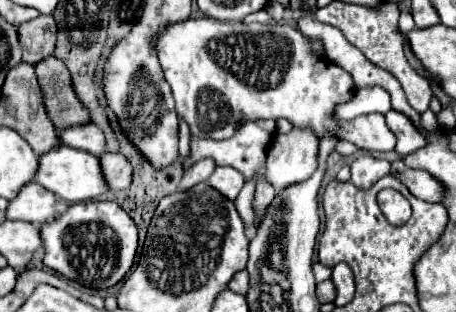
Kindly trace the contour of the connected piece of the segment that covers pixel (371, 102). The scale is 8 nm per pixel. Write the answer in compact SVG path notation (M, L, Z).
M365 87L359 89L349 103L339 105L335 117L349 121L361 113L387 113L389 109L391 109L391 97L383 87Z

